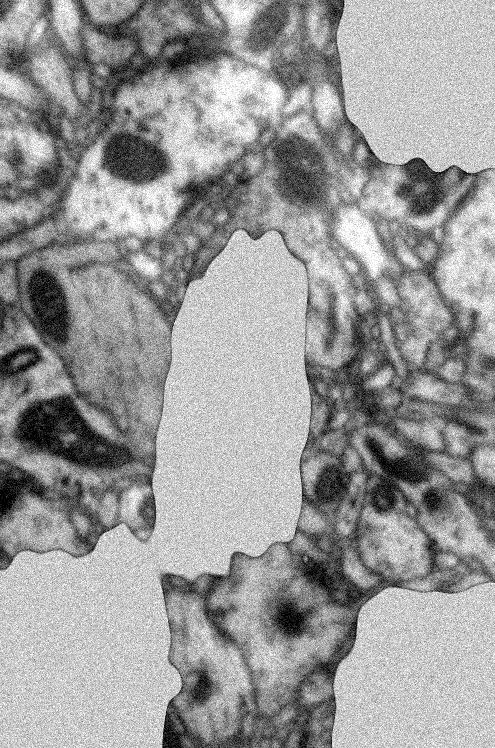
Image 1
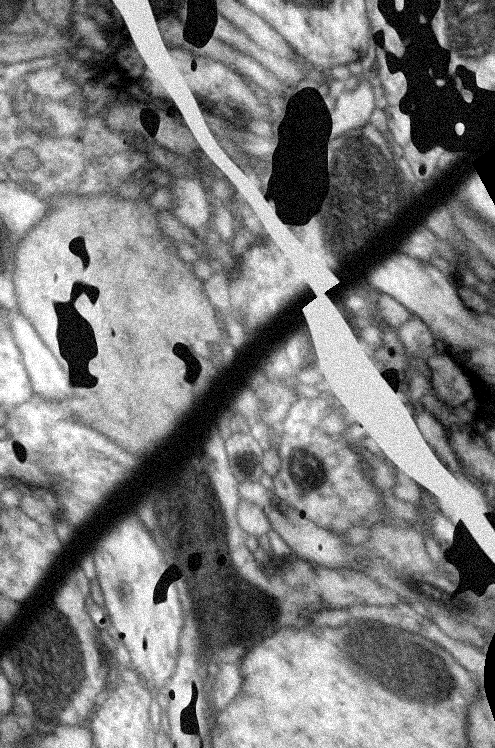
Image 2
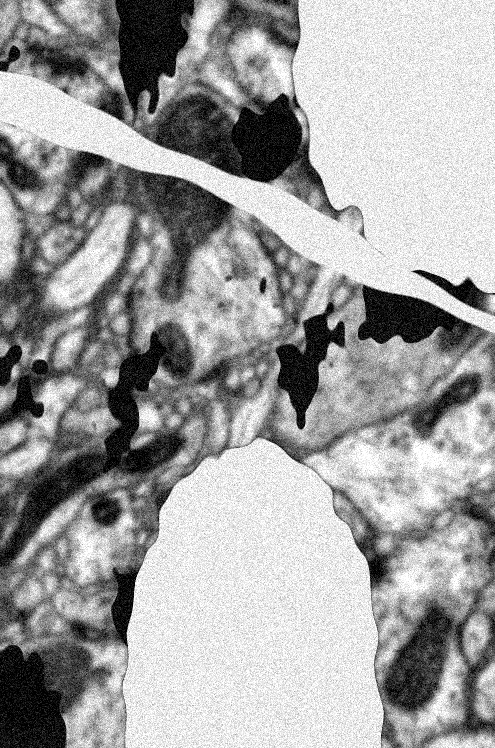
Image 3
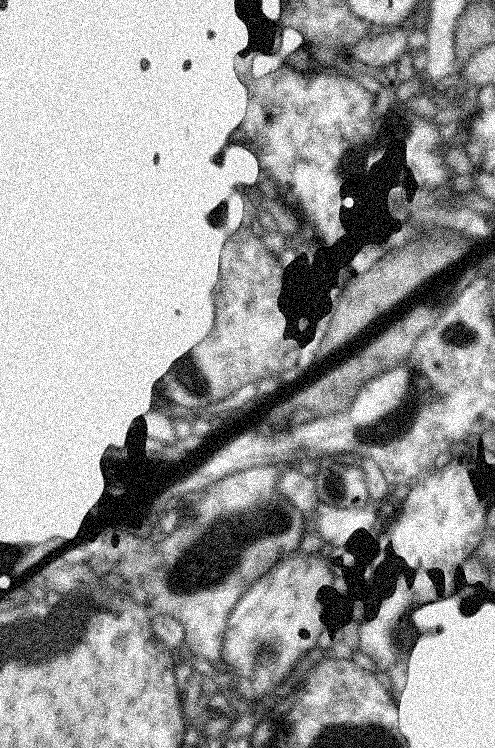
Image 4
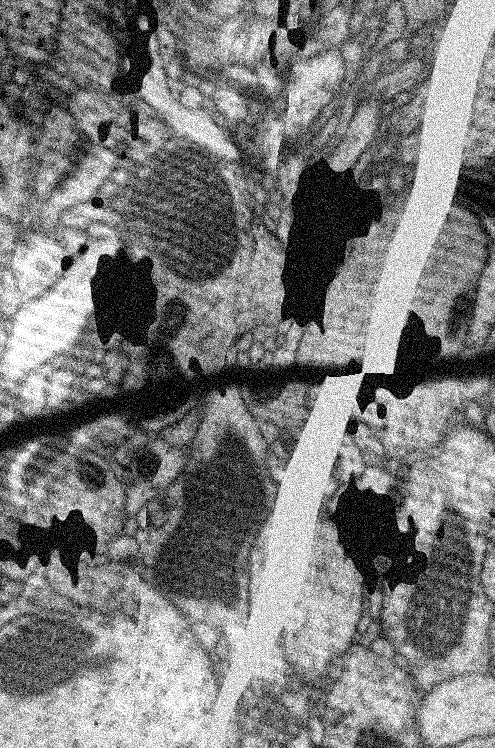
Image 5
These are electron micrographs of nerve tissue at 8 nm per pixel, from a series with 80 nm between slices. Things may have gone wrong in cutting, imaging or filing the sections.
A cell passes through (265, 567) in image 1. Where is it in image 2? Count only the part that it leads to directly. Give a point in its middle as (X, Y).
(224, 598)

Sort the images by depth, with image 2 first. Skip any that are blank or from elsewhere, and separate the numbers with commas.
2, 5, 3, 4, 1

